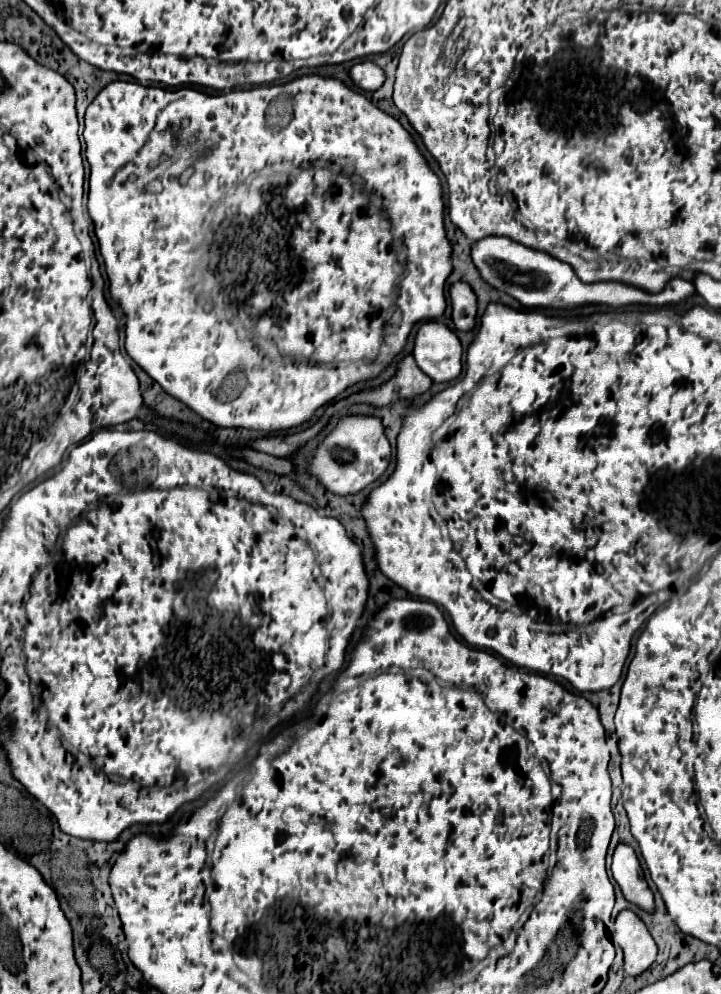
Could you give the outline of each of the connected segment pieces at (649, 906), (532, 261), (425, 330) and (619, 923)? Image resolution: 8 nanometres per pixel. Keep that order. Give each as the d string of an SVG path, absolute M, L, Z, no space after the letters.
M620 843L612 859L612 877L620 885L626 901L634 903L636 907L640 907L646 913L654 913L654 895L644 875L640 875L640 871L642 869L640 869L634 849Z
M488 235L484 239L478 239L470 249L470 257L472 257L472 263L476 265L476 269L480 271L482 279L486 283L512 295L524 307L574 309L574 307L588 305L588 303L610 305L610 307L622 307L622 305L630 305L630 303L674 305L674 303L680 303L682 299L686 299L694 293L694 285L686 279L680 279L680 277L670 279L664 285L664 289L658 293L648 293L644 289L632 287L628 283L618 283L618 281L582 283L568 263L562 263L544 251L530 249L530 247L510 239L510 237L500 237L500 235Z
M426 321L420 325L412 355L416 365L438 383L448 383L462 371L460 339L442 321Z
M622 911L614 923L614 943L624 951L624 973L642 975L656 959L656 943L634 911Z

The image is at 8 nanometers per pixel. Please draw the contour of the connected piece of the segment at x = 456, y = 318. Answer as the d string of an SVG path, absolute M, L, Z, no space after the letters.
M456 281L450 285L450 301L452 301L452 321L458 331L470 331L474 327L476 317L476 295L470 285L464 281Z

